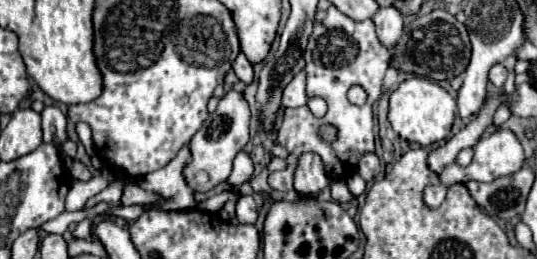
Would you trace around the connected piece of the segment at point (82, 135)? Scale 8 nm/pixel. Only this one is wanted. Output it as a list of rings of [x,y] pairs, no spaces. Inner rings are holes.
[[[79,122],[76,125],[76,132],[77,135],[79,136],[81,143],[85,147],[88,155],[89,156],[95,155],[96,154],[94,149],[95,146],[93,144],[92,131],[90,126],[85,122]]]

